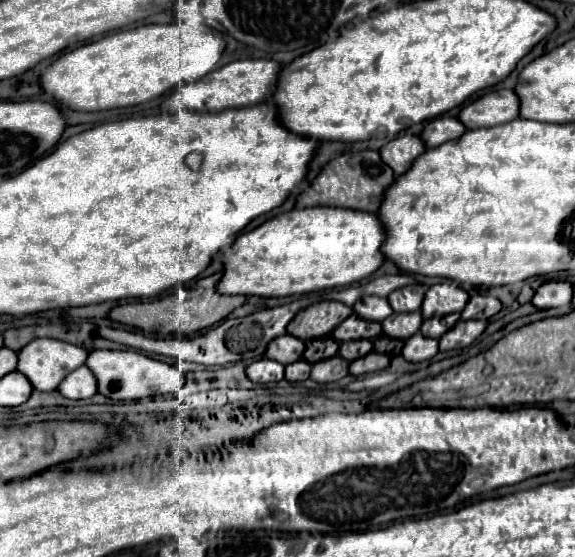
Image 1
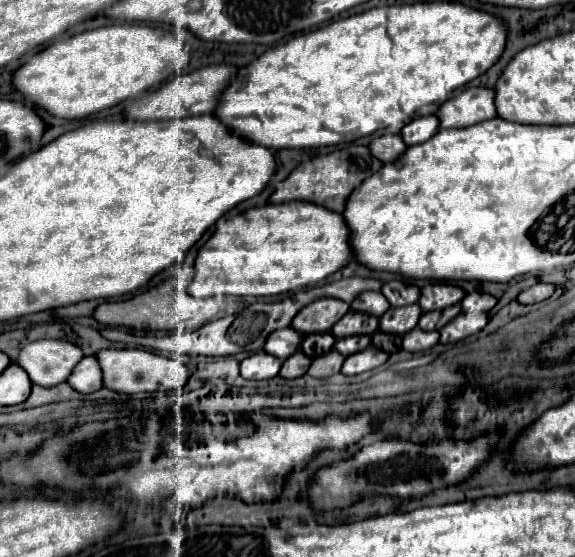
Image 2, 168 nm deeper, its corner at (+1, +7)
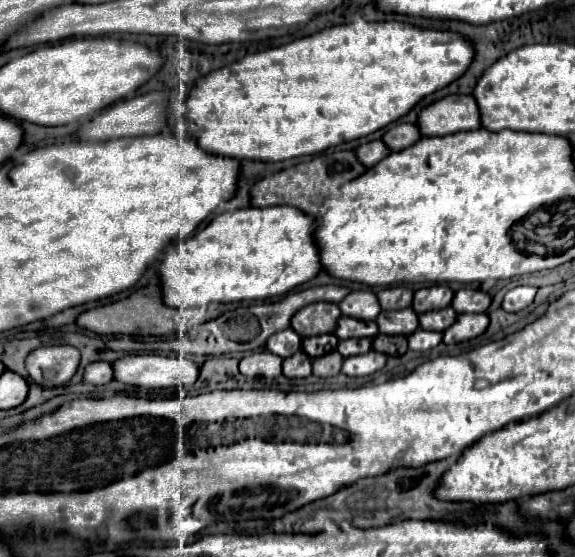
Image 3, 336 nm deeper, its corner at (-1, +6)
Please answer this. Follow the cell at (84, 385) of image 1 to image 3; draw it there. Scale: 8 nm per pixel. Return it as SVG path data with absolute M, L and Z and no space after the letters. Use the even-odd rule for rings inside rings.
M92 362L86 366L84 372L84 382L94 384L94 386L102 386L108 384L114 378L114 370L110 362Z

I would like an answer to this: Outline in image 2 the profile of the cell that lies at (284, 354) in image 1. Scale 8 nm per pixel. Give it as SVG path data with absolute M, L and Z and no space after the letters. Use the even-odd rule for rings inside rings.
M286 327L286 329L274 331L266 339L264 351L278 357L280 361L286 361L292 353L296 353L300 349L300 339L302 339L302 335L298 331L294 331L292 327Z

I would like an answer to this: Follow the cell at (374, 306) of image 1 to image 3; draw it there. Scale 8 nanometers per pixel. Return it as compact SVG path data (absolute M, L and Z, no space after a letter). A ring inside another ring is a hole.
M356 290L350 292L342 302L340 302L340 312L350 316L350 318L358 318L358 320L376 320L378 312L382 310L378 304L378 298L374 292L370 290Z

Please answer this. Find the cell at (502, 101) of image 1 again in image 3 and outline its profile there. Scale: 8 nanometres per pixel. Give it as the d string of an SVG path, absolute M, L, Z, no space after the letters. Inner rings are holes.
M444 96L438 102L432 102L418 114L418 128L422 128L422 136L446 136L460 130L476 130L480 126L480 114L476 100L472 96Z

